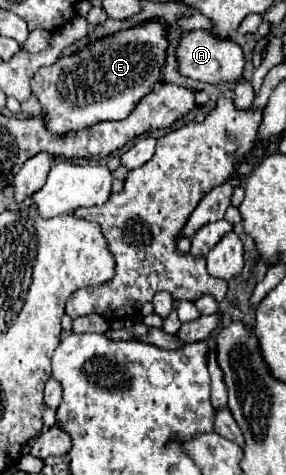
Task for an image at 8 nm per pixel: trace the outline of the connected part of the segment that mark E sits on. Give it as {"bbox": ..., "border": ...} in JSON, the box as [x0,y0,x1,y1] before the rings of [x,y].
{"bbox":[30,22,168,135],"border":[[[150,22],[102,38],[74,56],[60,58],[60,62],[52,66],[42,66],[30,80],[30,86],[32,94],[42,104],[48,130],[61,135],[84,130],[102,120],[126,118],[136,102],[158,84],[166,46],[168,42],[162,24]]]}

